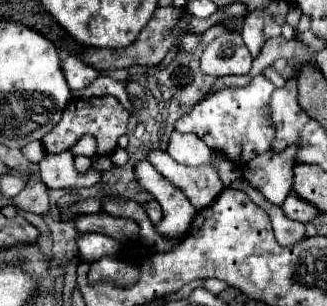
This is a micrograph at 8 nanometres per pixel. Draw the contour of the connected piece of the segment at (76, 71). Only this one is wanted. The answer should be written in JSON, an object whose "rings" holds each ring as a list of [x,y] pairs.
{"rings":[[[66,57],[62,61],[62,71],[64,71],[64,77],[66,77],[70,89],[74,89],[74,91],[84,89],[86,85],[90,85],[100,75],[100,71],[92,69],[84,61],[80,61],[78,57]]]}

